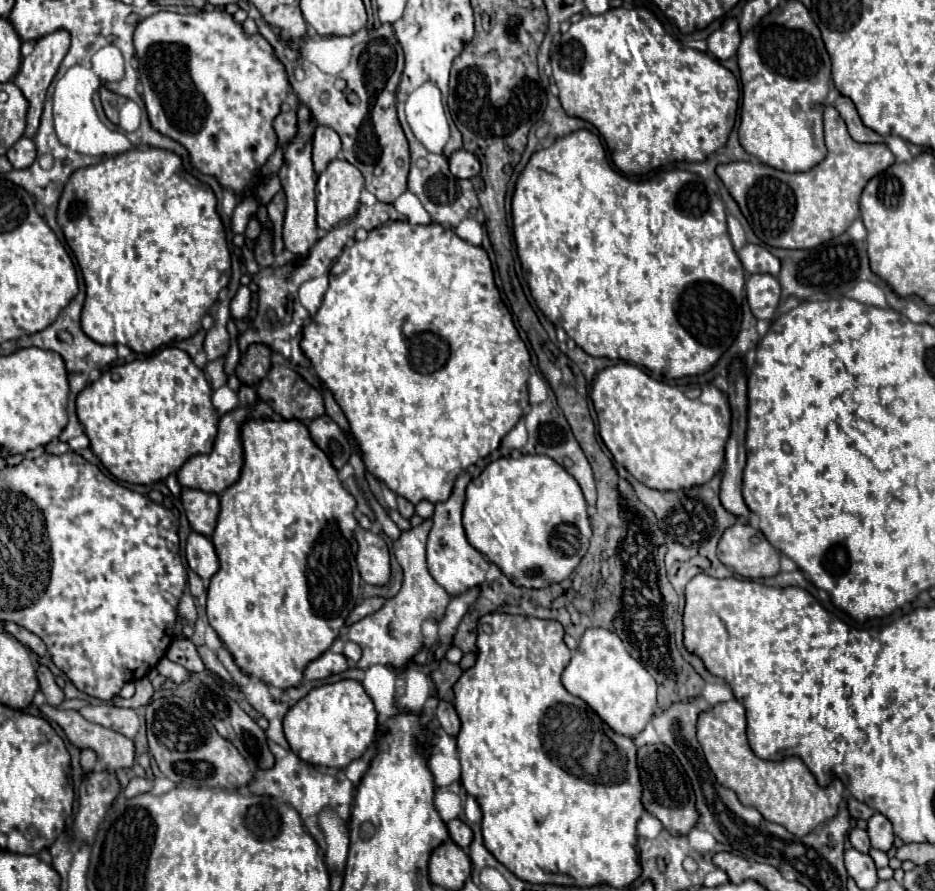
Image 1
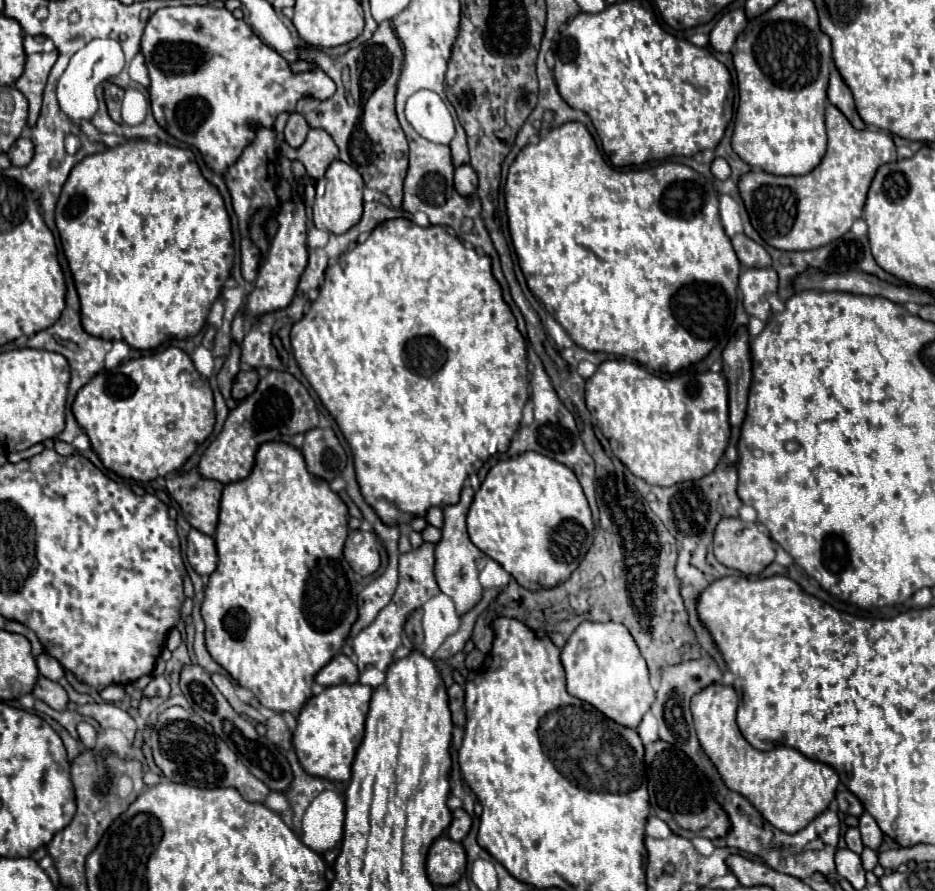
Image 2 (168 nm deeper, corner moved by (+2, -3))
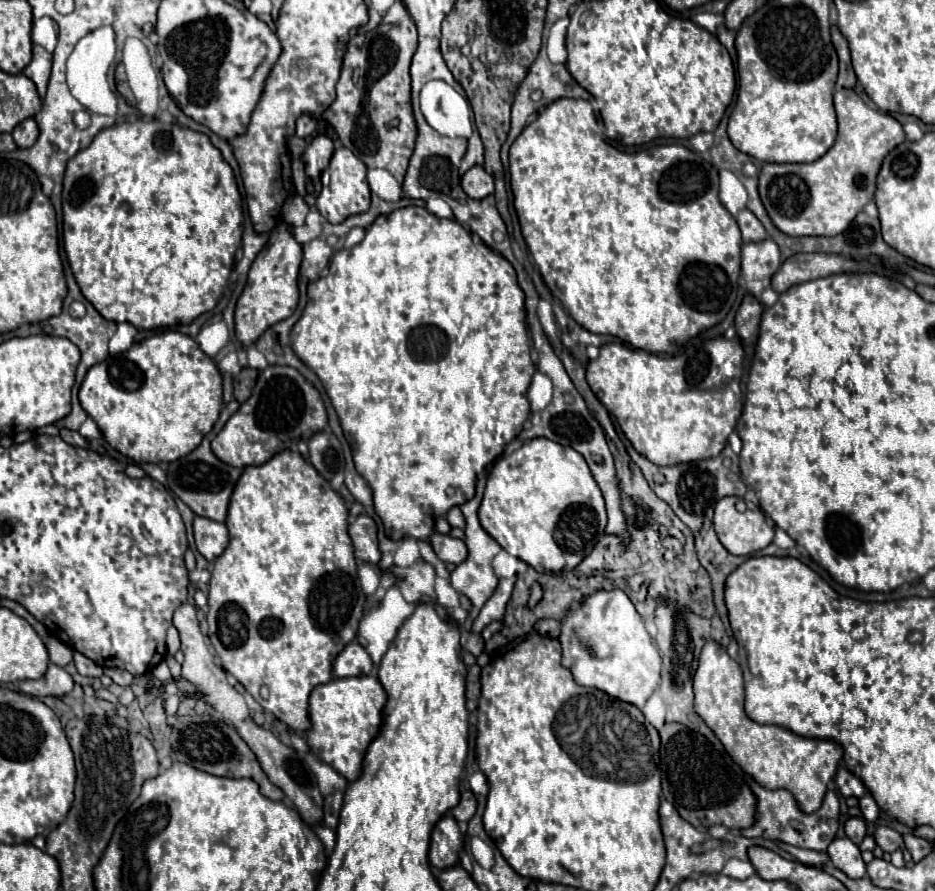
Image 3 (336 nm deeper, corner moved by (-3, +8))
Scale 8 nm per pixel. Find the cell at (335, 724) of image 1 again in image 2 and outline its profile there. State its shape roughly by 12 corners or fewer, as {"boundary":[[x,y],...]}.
{"boundary":[[328,686],[298,714],[302,768],[346,784],[372,688]]}

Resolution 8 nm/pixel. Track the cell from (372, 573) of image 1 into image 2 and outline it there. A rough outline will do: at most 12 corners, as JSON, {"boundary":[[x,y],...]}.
{"boundary":[[350,530],[344,558],[360,576],[380,568],[372,532]]}

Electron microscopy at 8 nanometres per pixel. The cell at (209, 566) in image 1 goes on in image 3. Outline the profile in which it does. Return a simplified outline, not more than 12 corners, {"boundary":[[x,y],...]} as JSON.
{"boundary":[[195,517],[195,547],[215,561],[229,543],[225,523]]}

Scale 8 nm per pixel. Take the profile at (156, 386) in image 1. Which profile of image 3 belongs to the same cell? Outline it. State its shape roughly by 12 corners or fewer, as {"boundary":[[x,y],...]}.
{"boundary":[[179,331],[93,365],[81,407],[137,463],[213,429],[221,373]]}

